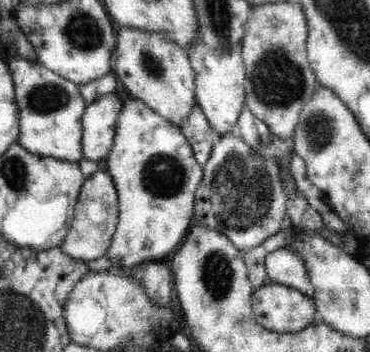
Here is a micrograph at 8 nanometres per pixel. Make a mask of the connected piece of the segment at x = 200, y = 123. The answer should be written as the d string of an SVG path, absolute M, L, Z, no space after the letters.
M197 103L193 105L189 116L180 124L180 130L189 141L197 162L204 166L209 160L213 146L221 140L221 137L217 132L212 131L209 119Z

